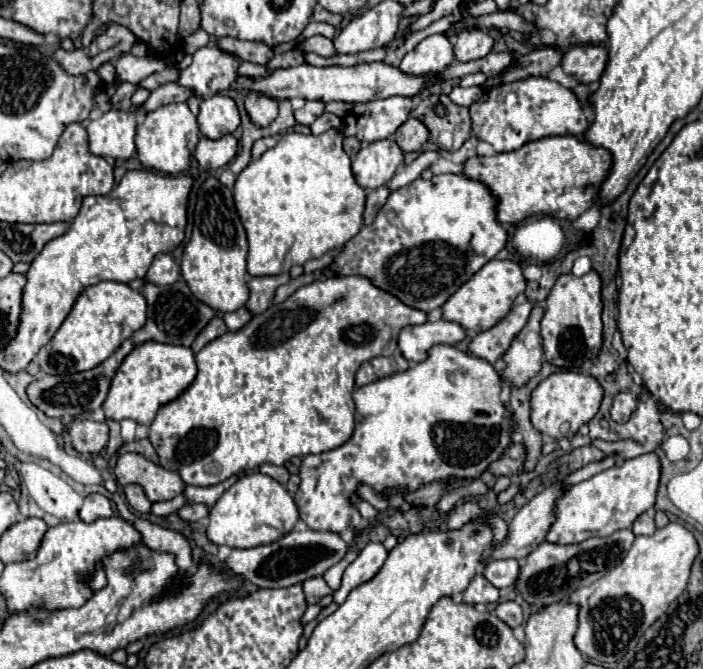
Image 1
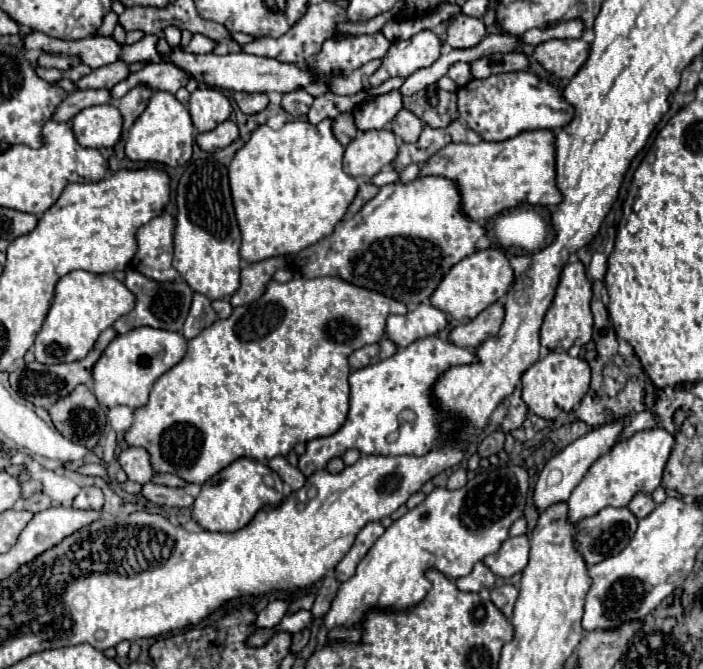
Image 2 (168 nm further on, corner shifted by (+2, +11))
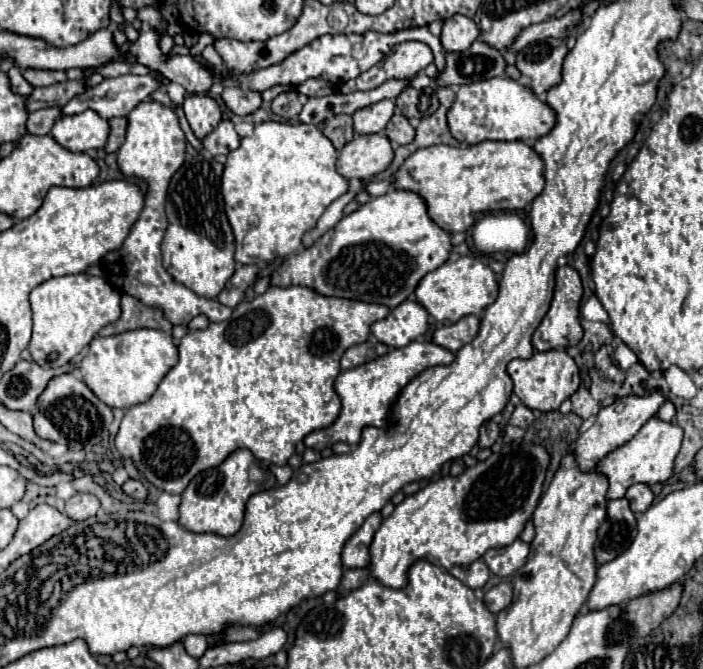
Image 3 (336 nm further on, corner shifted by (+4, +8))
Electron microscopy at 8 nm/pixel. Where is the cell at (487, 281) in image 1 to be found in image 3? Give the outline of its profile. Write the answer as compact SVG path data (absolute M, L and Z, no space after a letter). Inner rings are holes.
M460 256L456 262L446 262L422 278L416 288L416 300L440 324L454 324L468 314L480 316L498 296L498 280L494 270L476 256Z

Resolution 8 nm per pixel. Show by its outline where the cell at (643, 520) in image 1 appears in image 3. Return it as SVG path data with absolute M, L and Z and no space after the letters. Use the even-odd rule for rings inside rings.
M634 484L626 492L626 500L630 502L632 512L638 514L638 512L646 512L650 508L650 504L654 500L654 494L646 484Z

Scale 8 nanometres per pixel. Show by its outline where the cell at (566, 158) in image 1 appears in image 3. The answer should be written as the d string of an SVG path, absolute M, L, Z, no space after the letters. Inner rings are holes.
M522 140L514 142L480 142L466 148L454 146L430 146L416 150L396 172L394 186L400 190L418 192L426 204L430 218L448 232L466 232L480 214L498 212L498 210L524 210L534 202L536 196L544 190L544 162L532 146Z

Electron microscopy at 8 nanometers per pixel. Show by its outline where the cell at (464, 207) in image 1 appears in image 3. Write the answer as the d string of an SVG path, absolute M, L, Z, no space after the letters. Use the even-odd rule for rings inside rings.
M392 188L384 196L370 198L362 208L356 212L344 216L334 228L330 228L326 234L322 234L312 246L290 254L284 258L284 262L278 266L278 270L272 272L272 284L276 286L308 286L324 296L340 296L340 298L352 298L362 302L376 302L384 304L388 308L400 306L408 296L414 294L420 280L442 266L452 252L452 234L434 224L434 220L428 216L426 200L410 190L398 190Z

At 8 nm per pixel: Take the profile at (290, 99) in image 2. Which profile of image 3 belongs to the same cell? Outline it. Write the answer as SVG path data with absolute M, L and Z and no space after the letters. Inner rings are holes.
M284 92L272 100L272 112L286 120L296 120L306 102L308 102L308 96L300 92Z

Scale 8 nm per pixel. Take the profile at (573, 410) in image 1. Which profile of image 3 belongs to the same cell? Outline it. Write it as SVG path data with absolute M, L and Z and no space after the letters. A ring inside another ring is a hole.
M564 350L534 352L534 356L528 360L512 360L508 364L508 374L514 382L514 394L522 400L522 404L540 412L558 410L560 404L568 400L580 386L580 370Z

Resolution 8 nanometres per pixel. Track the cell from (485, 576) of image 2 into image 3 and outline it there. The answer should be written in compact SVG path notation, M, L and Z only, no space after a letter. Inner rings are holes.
M476 560L470 568L454 566L454 568L450 570L450 574L452 574L454 578L458 578L460 582L464 582L466 586L470 586L472 590L474 590L474 588L482 588L482 586L488 582L488 578L490 578L490 570L488 570L488 566L484 564L484 560Z

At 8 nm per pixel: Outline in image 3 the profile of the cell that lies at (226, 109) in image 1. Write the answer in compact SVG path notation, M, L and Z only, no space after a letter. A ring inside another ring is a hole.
M208 94L186 96L182 108L184 108L190 128L194 130L196 138L200 138L200 140L206 134L210 134L218 126L218 122L222 120L222 110L220 110L218 102L214 98L210 98Z

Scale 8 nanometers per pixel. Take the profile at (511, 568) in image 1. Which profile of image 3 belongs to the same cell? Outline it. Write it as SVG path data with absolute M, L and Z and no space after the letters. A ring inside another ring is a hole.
M514 540L510 546L500 550L488 550L484 554L484 562L490 572L496 576L510 576L528 560L528 544L522 540Z

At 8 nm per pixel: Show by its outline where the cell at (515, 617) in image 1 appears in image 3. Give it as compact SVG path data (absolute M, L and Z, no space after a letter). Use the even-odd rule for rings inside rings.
M500 582L492 590L488 590L484 596L484 602L492 614L502 612L510 604L510 600L512 600L512 586L508 582Z

